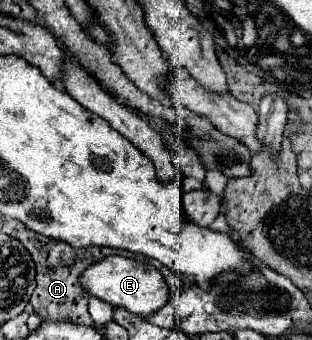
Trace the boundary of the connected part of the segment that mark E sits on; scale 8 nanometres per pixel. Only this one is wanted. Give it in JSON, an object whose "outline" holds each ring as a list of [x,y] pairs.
{"outline":[[[109,256],[89,266],[81,276],[81,284],[85,284],[85,290],[91,296],[97,296],[111,306],[123,306],[131,314],[137,314],[143,318],[155,314],[169,300],[169,286],[157,268],[151,270],[145,262],[123,258],[123,256]]]}

